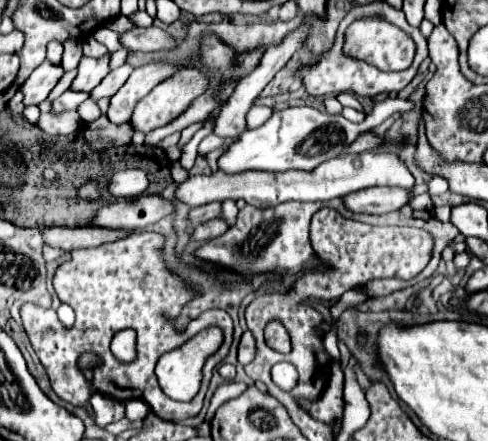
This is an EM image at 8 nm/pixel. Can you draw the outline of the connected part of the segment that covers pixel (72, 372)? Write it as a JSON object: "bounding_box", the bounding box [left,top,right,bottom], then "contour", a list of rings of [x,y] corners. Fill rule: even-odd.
{"bounding_box":[20,231,233,421],"contour":[[[135,231],[127,235],[125,239],[119,239],[115,243],[99,245],[99,247],[87,247],[87,249],[73,249],[71,261],[63,263],[57,269],[57,275],[53,279],[53,287],[63,303],[69,303],[75,309],[75,325],[63,327],[59,323],[58,315],[54,309],[45,309],[31,303],[24,304],[20,314],[23,319],[23,327],[31,339],[31,345],[43,363],[53,391],[69,401],[71,405],[87,405],[91,397],[89,383],[83,373],[79,373],[79,357],[83,353],[97,355],[99,363],[97,373],[93,373],[93,387],[99,393],[107,393],[117,399],[143,399],[151,405],[151,409],[161,417],[169,421],[181,421],[187,417],[195,417],[203,407],[203,397],[207,393],[207,385],[211,379],[211,371],[227,357],[233,341],[233,321],[225,311],[207,311],[199,315],[197,319],[207,319],[207,323],[199,323],[197,319],[191,321],[191,325],[179,333],[173,329],[173,325],[167,321],[167,315],[177,315],[179,309],[191,299],[189,293],[179,291],[183,287],[175,275],[171,275],[163,261],[161,251],[163,237],[157,233],[147,231]],[[153,301],[159,301],[157,305]],[[207,327],[219,327],[223,331],[223,343],[211,359],[207,359],[207,365],[203,367],[203,379],[201,389],[195,395],[195,399],[187,403],[179,403],[173,399],[167,399],[163,395],[157,375],[155,375],[155,363],[157,359],[175,347],[179,343],[187,343],[195,331],[203,331]],[[119,329],[135,329],[137,331],[137,355],[133,363],[125,367],[109,349],[111,337]]]}

